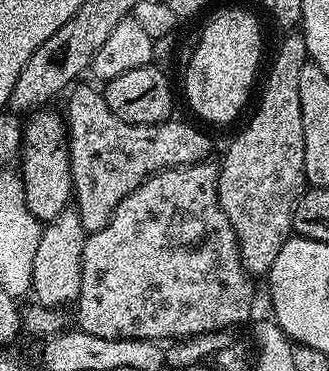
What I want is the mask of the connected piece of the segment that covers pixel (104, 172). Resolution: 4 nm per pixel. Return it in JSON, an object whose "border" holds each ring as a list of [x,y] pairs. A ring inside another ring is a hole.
{"border":[[[79,83],[69,89],[64,119],[70,141],[70,173],[72,174],[72,204],[87,234],[100,230],[112,218],[116,206],[132,190],[136,190],[151,174],[164,168],[181,168],[183,164],[201,164],[210,152],[210,140],[197,128],[197,123],[167,118],[158,124],[129,124],[124,122],[106,105],[106,97],[88,85]]]}

